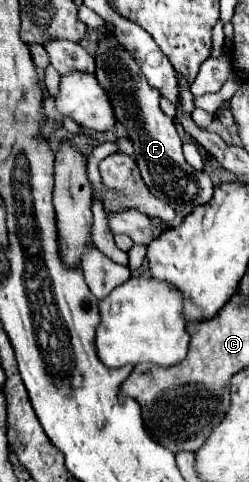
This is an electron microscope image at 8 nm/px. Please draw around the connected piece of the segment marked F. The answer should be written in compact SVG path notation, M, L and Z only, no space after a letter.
M111 31L99 35L95 63L97 63L95 77L99 85L105 89L117 121L125 125L125 131L133 141L135 161L141 169L143 181L149 187L149 191L155 193L155 197L169 203L175 211L181 211L185 215L189 215L195 207L205 205L213 197L213 183L209 175L195 171L185 161L175 121L167 117L159 107L161 95L145 81L145 75L141 73L135 57L127 49L123 49L123 45L119 45L119 41Z

